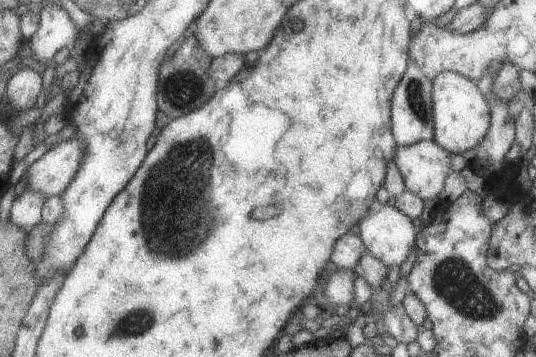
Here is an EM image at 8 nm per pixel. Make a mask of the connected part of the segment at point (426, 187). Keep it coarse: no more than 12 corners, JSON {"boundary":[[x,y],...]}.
{"boundary":[[435,140],[397,147],[406,188],[426,200],[443,190],[450,152]]}

